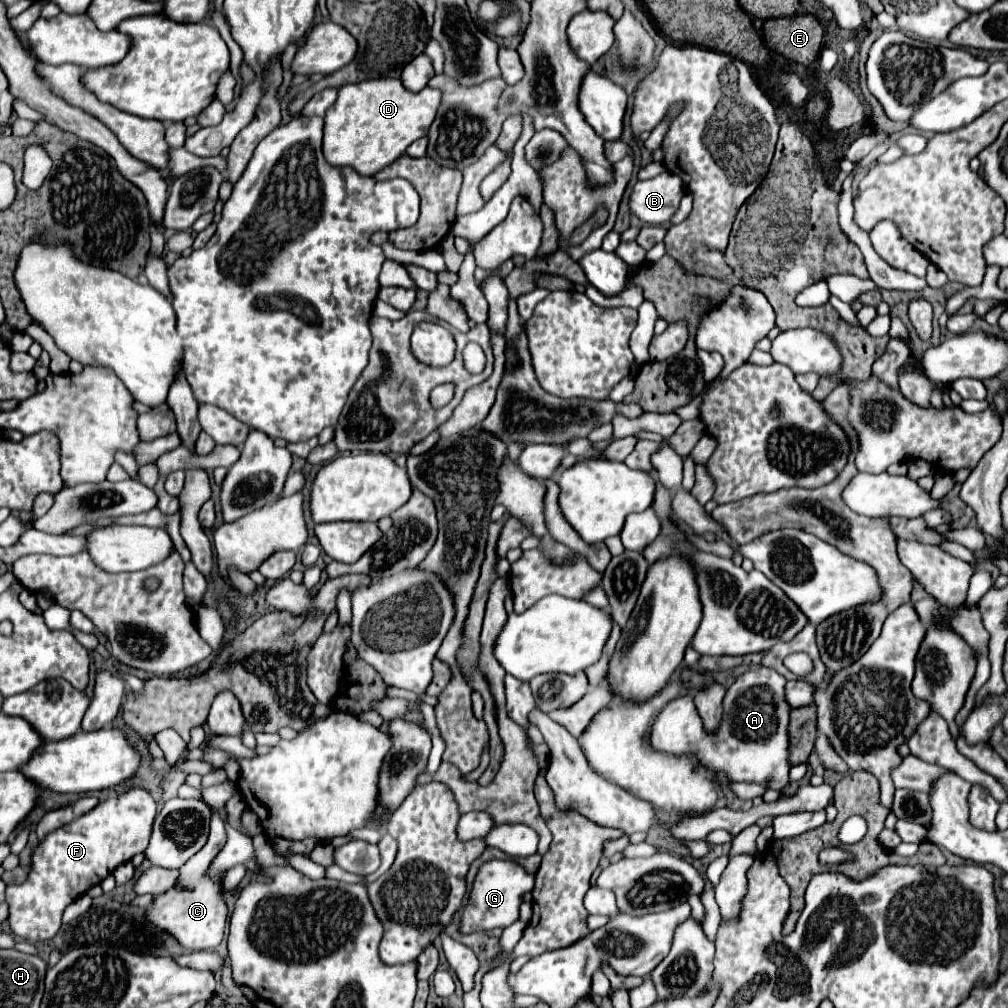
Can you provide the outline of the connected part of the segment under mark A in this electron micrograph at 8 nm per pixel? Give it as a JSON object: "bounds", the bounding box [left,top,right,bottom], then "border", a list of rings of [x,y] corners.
{"bounds":[650,666,790,790],"border":[[[764,666],[738,676],[724,698],[722,726],[714,736],[704,734],[692,694],[680,696],[656,716],[650,730],[650,746],[668,754],[696,754],[706,768],[726,772],[732,782],[758,782],[782,790],[790,770],[786,760],[790,708],[786,708],[786,700],[782,700],[784,684],[786,680],[778,672]]]}

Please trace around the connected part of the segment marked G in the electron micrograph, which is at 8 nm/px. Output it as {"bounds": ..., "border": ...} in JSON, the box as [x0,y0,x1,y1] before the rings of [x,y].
{"bounds":[458,860,534,936],"border":[[[488,860],[480,866],[472,890],[468,894],[468,904],[462,910],[460,928],[458,932],[462,936],[474,934],[474,932],[488,932],[494,928],[506,928],[518,920],[518,908],[522,904],[522,896],[526,892],[532,892],[534,888],[534,874],[528,874],[524,866],[514,864],[512,860]]]}

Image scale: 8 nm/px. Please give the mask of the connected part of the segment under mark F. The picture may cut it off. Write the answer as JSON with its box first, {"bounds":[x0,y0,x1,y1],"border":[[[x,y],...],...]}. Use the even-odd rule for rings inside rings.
{"bounds":[6,788,154,942],"border":[[[130,788],[116,798],[102,800],[96,808],[78,816],[70,824],[48,832],[32,850],[28,878],[18,886],[6,888],[12,934],[30,942],[50,940],[54,932],[58,932],[62,912],[68,904],[86,894],[92,886],[98,886],[120,864],[146,850],[154,816],[154,798],[142,788]],[[42,846],[56,846],[56,850],[44,850]]]}

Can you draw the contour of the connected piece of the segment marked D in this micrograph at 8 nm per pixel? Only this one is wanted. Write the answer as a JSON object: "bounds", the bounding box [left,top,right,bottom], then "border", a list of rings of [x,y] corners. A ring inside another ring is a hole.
{"bounds":[322,78,440,176],"border":[[[378,78],[342,86],[336,104],[330,106],[324,116],[322,152],[326,162],[330,166],[350,166],[360,176],[372,176],[400,158],[414,140],[426,136],[440,96],[438,90],[428,86],[412,94],[398,78]]]}

